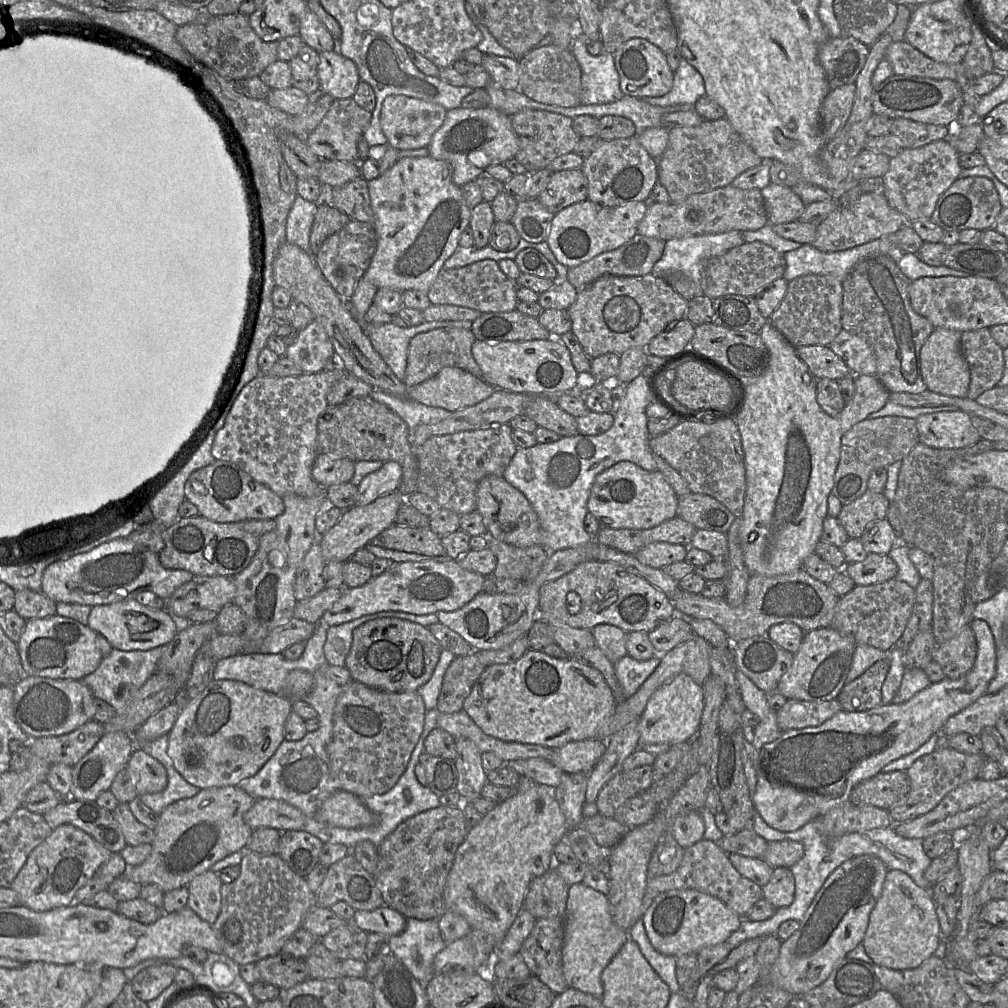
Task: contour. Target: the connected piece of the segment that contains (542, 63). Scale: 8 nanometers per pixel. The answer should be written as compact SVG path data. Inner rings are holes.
M555 44L537 47L520 58L519 65L519 90L530 99L562 107L583 105L581 104L581 68L571 49Z

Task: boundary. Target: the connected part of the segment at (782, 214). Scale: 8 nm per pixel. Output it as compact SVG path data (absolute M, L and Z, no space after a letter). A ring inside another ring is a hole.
M770 183L761 194L771 225L798 221L807 205L791 188L778 184Z

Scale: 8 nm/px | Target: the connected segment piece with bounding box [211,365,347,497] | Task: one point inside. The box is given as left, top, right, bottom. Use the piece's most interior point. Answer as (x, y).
(271, 430)

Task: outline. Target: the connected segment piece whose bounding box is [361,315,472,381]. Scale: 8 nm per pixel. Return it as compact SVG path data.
M365 315L364 324L362 322L361 324L365 333L369 337L374 349L382 357L385 363L391 368L391 370L397 376L397 378L403 381L406 371L406 366L407 366L407 353L408 353L409 342L415 335L433 329L446 328L446 327L470 329L472 326L472 321L469 320L437 320L432 322L423 321L419 325L403 328L403 327L399 327L393 322L389 322L385 324L371 324L366 321L366 315Z

